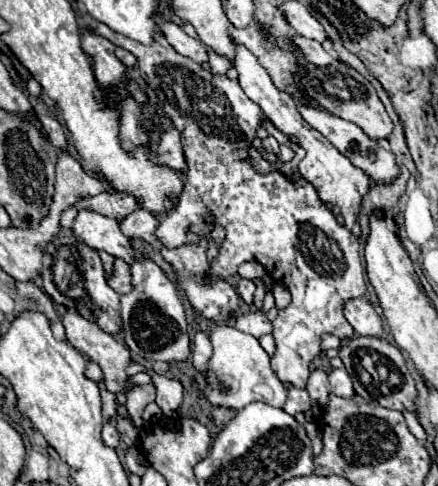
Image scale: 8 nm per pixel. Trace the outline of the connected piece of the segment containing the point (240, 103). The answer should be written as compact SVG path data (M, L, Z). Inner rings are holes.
M98 24L94 32L110 40L114 46L132 52L138 58L140 76L148 86L152 86L152 90L158 96L158 102L162 104L162 110L172 120L174 128L180 132L182 138L190 170L186 174L186 184L178 206L160 220L158 228L154 230L154 236L166 248L180 248L184 244L198 244L212 232L212 224L218 224L220 228L224 228L226 236L222 240L224 244L220 246L218 256L210 262L206 276L230 278L236 276L236 270L242 262L256 260L270 272L270 276L274 276L274 282L286 284L288 292L292 294L292 302L288 308L280 310L276 320L272 322L276 352L272 354L270 364L280 382L304 390L310 374L308 364L314 356L322 352L320 336L324 332L334 334L342 340L354 336L352 326L346 322L342 314L342 306L346 298L360 298L366 294L366 282L362 278L362 262L358 254L358 238L346 226L340 226L336 222L334 214L320 200L318 190L306 178L302 178L298 170L292 176L288 176L280 170L262 174L254 168L250 160L250 144L254 142L258 128L268 118L260 110L260 106L256 106L244 94L238 80L230 80L226 74L216 74L212 70L202 68L198 62L192 62L188 56L178 54L172 46L164 42L154 40L152 44L140 44L110 30L106 24Z

